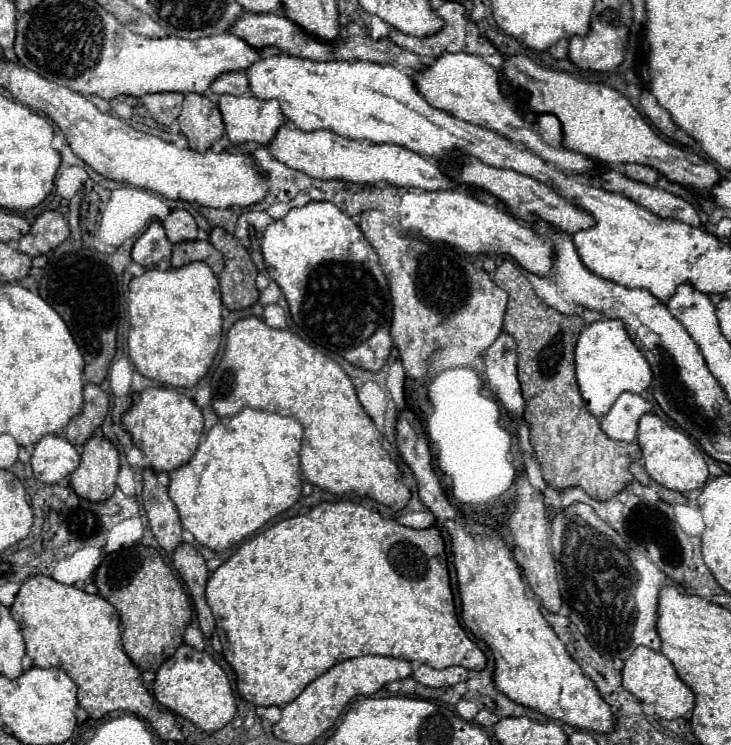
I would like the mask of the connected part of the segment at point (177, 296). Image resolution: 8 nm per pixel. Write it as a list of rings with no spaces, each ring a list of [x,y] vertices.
[[[192,262],[170,270],[146,270],[142,276],[132,278],[128,294],[128,354],[136,370],[146,378],[174,388],[196,386],[208,374],[208,368],[212,366],[216,350],[222,342],[222,308],[218,276],[204,262]]]

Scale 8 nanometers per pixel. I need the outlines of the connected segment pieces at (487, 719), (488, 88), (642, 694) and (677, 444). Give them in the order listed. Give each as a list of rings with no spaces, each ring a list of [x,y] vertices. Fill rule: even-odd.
[[[480,710],[480,712],[476,714],[476,718],[474,718],[474,722],[480,724],[480,726],[484,726],[484,728],[494,726],[498,720],[500,720],[500,718],[498,718],[494,712],[490,712],[490,710]]]
[[[444,52],[440,58],[436,58],[434,64],[422,68],[416,76],[416,88],[418,92],[434,106],[440,110],[446,110],[448,114],[466,120],[470,124],[488,128],[492,132],[502,134],[510,142],[522,144],[526,150],[534,152],[546,162],[552,162],[556,168],[570,172],[574,176],[588,176],[594,180],[600,172],[600,164],[592,158],[586,158],[578,152],[566,150],[562,146],[562,132],[560,132],[560,120],[554,114],[540,114],[536,122],[526,122],[522,116],[520,104],[516,94],[504,96],[500,90],[500,72],[488,66],[480,56],[476,54],[450,54]]]
[[[638,646],[626,660],[622,670],[622,686],[630,690],[638,700],[652,704],[656,714],[666,720],[682,718],[694,708],[694,692],[678,678],[672,662],[662,652],[650,650],[646,646]]]
[[[644,414],[638,424],[638,444],[642,450],[642,462],[650,478],[676,492],[692,492],[706,484],[710,476],[706,458],[692,440],[656,414]]]

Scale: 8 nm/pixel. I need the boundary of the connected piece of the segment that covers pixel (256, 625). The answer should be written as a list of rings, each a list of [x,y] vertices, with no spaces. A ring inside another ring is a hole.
[[[350,500],[320,504],[324,506],[312,508],[306,516],[282,520],[242,542],[206,584],[224,658],[236,670],[236,688],[246,700],[258,706],[284,706],[336,662],[364,654],[418,660],[432,668],[486,667],[484,652],[468,638],[456,616],[438,527],[414,530]]]

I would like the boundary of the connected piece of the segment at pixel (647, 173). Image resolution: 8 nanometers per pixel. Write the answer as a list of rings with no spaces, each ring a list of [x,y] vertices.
[[[626,164],[626,176],[638,182],[644,182],[644,184],[654,184],[658,180],[658,172],[642,164]]]

